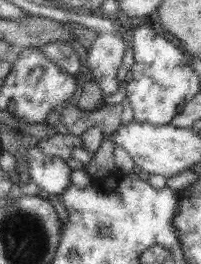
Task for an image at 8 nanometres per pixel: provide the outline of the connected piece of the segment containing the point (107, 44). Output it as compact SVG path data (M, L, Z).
M104 33L97 35L86 55L83 55L94 81L105 95L118 91L116 75L123 65L127 46L121 34Z

